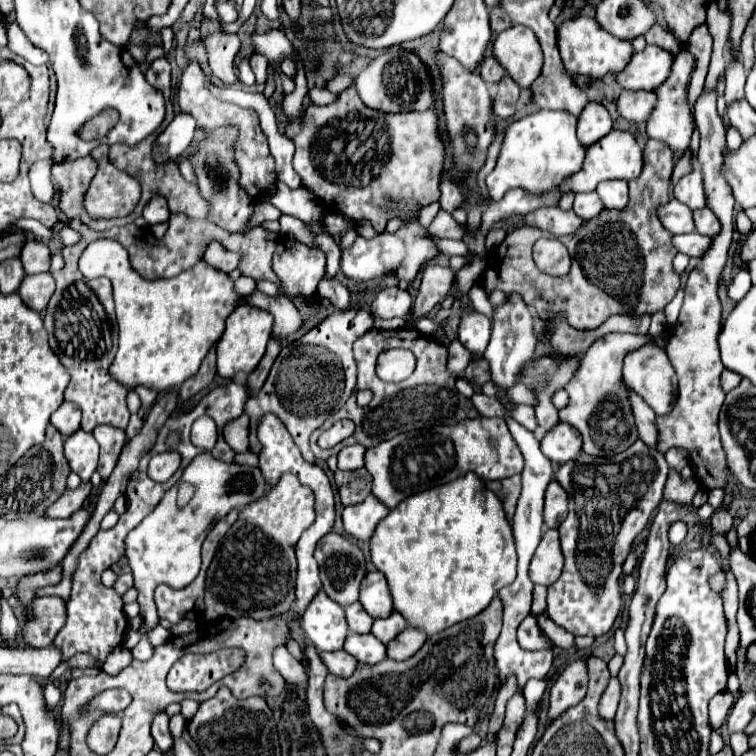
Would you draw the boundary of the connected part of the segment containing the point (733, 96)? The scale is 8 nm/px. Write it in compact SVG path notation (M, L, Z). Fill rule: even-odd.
M732 58L726 66L726 90L724 90L726 104L744 100L744 82L746 82L746 72L742 62Z

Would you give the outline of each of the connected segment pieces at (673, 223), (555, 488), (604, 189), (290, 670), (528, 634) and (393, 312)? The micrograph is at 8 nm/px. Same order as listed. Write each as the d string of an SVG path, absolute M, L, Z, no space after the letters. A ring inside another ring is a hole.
M670 198L664 206L658 206L658 218L662 226L672 234L686 234L694 230L692 222L692 210L688 206L682 206L676 198Z
M550 482L546 490L546 504L544 504L544 524L548 528L558 528L568 514L568 494L562 490L558 482Z
M606 180L600 182L596 192L600 194L600 200L604 208L618 208L622 210L628 202L628 182L626 180Z
M284 646L276 648L276 652L274 652L274 666L278 666L278 672L280 672L290 684L296 684L296 686L304 686L304 688L306 688L308 676L306 676L304 666L302 666Z
M528 616L522 620L522 624L518 628L518 644L524 650L544 650L544 648L552 646L552 642L540 634L540 628L538 628L534 616Z
M384 288L370 304L370 310L372 310L372 314L376 314L380 318L404 318L404 316L408 316L410 306L412 306L412 298L410 298L408 290Z

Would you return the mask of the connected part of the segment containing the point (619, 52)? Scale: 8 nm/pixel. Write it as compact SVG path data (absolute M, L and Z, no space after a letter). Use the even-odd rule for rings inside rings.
M576 16L576 18L564 18L556 28L556 40L558 50L564 62L564 68L570 74L584 74L590 78L602 78L604 74L618 74L624 70L632 58L632 44L628 40L618 40L606 30L602 30L594 18L588 16Z

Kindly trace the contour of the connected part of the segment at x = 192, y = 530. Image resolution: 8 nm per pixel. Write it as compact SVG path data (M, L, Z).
M202 452L190 462L190 466L184 470L182 482L194 486L194 496L184 508L178 510L178 502L176 502L178 484L176 484L162 496L162 502L154 508L154 512L148 514L140 522L140 526L126 536L124 556L132 568L136 588L140 590L140 615L143 617L143 625L139 629L141 640L131 650L136 660L148 660L154 650L146 640L146 630L154 628L160 620L154 602L154 588L160 584L166 584L170 588L188 586L200 572L200 558L198 558L200 546L206 534L216 524L216 520L226 516L232 508L248 506L250 502L264 496L268 490L268 484L260 468L226 464L222 460L216 460L210 452Z

